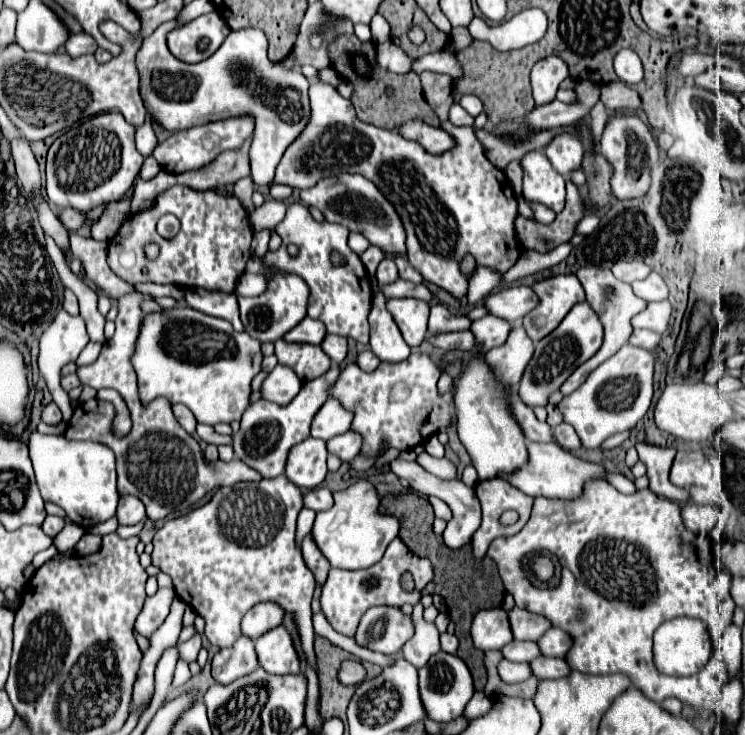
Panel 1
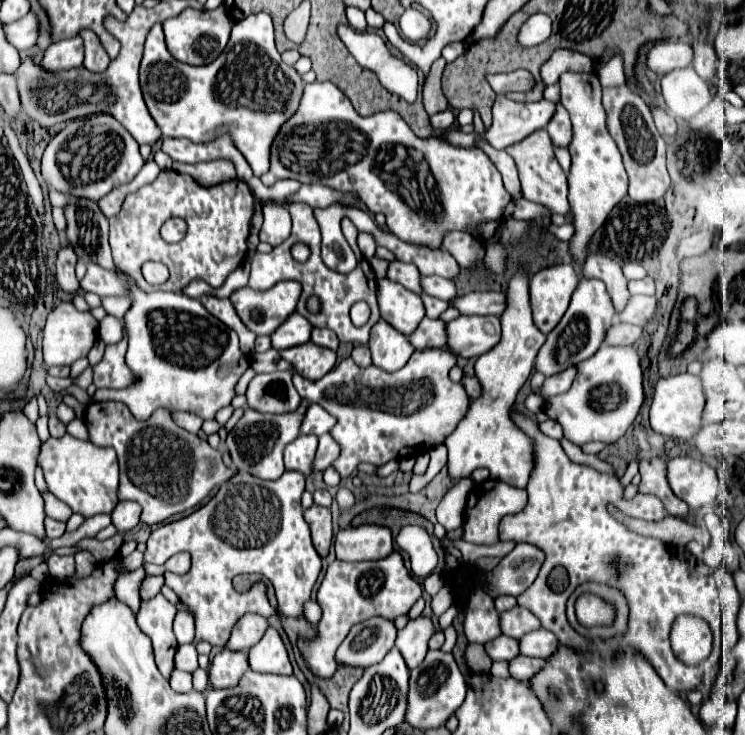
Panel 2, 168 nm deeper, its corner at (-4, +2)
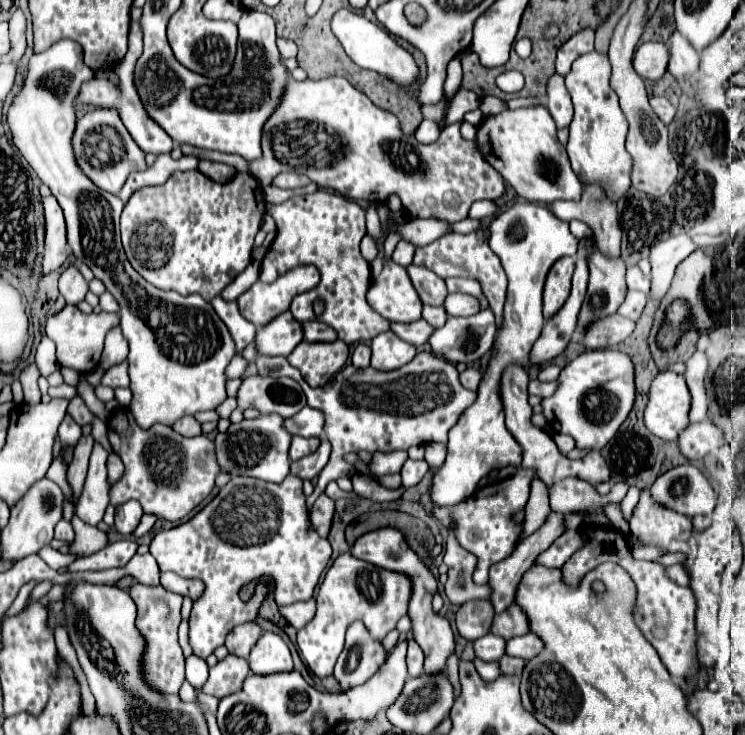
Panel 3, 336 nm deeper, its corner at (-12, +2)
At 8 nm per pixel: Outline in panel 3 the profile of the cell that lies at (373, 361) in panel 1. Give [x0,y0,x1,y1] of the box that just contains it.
[352,344,370,368]

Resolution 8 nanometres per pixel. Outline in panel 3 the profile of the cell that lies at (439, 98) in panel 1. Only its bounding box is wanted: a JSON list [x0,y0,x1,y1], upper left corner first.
[422,96,448,122]

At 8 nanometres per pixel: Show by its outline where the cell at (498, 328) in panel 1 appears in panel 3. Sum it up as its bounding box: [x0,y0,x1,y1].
[430,308,496,364]

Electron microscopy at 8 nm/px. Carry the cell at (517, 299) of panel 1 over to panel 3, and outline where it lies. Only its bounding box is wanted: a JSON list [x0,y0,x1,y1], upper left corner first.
[444,294,480,316]

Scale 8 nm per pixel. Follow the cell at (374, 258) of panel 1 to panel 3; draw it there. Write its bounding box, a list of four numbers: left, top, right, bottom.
[392,240,414,266]

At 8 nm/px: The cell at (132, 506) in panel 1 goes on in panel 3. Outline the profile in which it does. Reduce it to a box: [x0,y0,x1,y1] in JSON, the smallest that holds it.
[116,500,142,536]

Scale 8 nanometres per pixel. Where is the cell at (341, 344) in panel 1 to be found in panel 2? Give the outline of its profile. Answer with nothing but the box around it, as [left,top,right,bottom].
[310,328,338,350]

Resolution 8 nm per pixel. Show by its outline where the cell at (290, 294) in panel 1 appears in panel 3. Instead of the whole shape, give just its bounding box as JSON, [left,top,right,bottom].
[238,266,320,328]

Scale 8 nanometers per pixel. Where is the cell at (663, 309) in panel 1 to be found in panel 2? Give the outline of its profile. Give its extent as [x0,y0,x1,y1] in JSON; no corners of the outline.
[616,296,656,326]

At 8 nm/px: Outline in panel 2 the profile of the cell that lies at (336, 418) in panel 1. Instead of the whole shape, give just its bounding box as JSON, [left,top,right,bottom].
[300,406,336,436]

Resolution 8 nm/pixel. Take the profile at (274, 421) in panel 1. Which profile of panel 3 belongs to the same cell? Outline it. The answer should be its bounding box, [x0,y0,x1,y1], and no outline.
[216,414,292,482]

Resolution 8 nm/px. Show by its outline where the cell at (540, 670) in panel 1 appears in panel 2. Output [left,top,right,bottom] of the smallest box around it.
[508,656,544,682]

